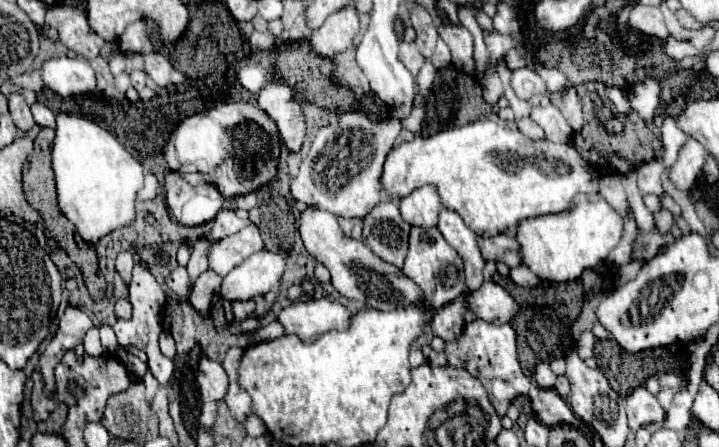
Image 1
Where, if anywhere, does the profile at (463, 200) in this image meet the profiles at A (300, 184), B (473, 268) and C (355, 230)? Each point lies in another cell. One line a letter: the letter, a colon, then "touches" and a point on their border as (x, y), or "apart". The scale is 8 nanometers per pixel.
A: touches (382, 170)
B: touches (462, 219)
C: apart

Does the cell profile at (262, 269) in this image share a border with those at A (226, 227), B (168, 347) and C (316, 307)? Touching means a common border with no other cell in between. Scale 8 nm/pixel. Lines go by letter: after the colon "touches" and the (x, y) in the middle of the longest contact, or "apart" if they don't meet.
A: apart
B: apart
C: apart

